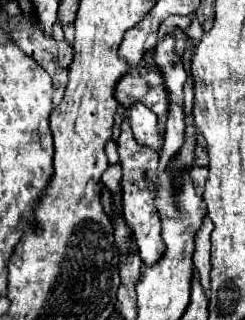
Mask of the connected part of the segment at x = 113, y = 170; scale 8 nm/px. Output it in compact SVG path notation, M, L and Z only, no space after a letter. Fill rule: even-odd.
M111 165L105 173L103 173L103 179L105 187L109 187L113 193L115 193L115 209L121 211L121 197L119 197L119 181L121 181L121 165Z

